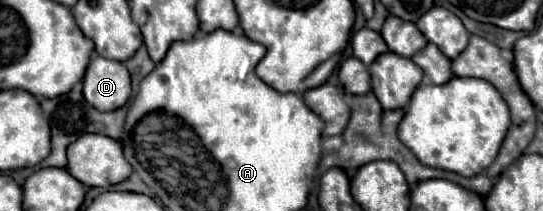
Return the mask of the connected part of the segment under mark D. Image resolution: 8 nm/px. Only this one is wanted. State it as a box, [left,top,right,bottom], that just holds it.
[83,56,131,112]

